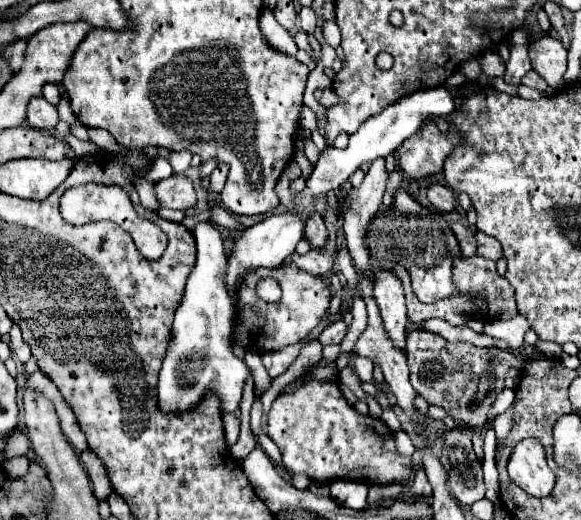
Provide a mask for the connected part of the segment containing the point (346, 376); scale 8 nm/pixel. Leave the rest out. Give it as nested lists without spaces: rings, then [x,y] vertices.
[[[349,364],[339,371],[339,381],[347,386],[357,398],[366,402],[366,394],[361,388],[361,380],[356,374],[353,364]]]

